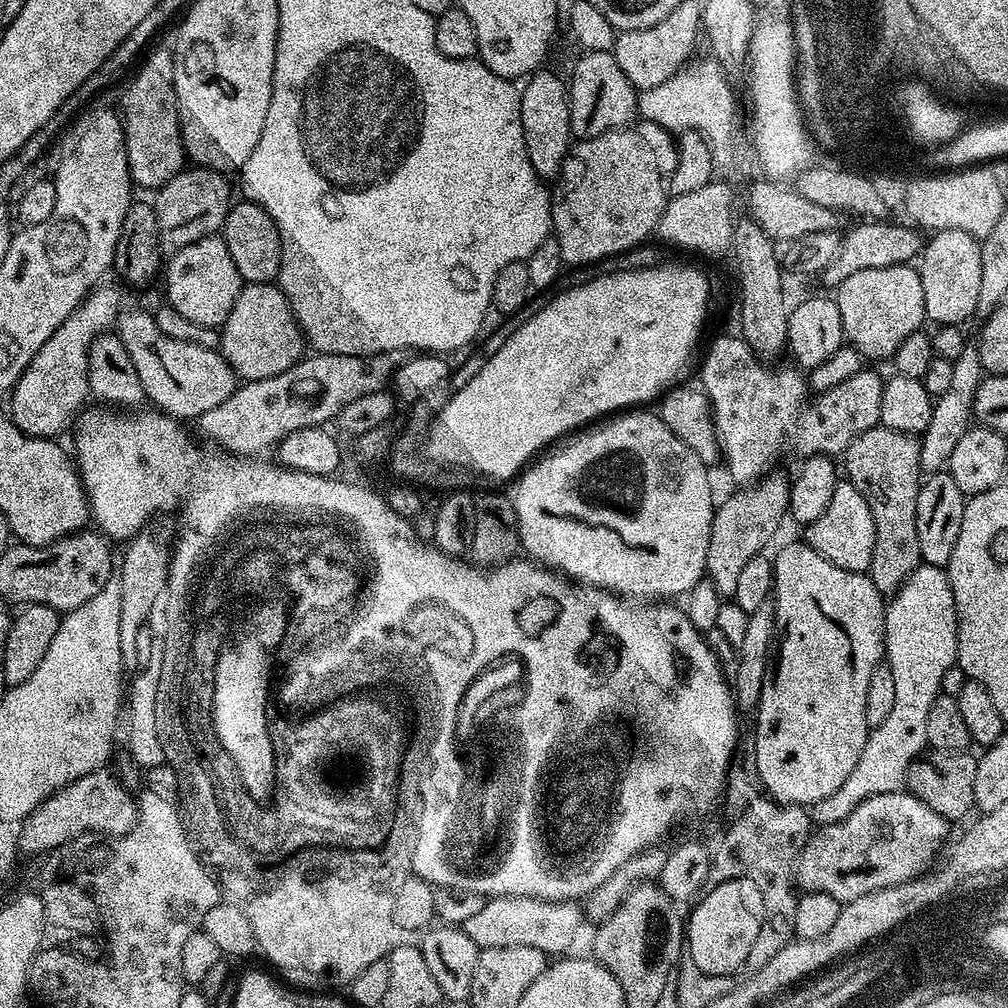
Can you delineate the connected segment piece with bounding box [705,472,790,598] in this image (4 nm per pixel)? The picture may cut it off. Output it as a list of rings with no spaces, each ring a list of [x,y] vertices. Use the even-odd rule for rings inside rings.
[[[771,472],[751,486],[737,489],[713,511],[705,573],[722,598],[735,597],[738,579],[750,559],[761,555],[777,534],[789,506],[789,479]]]

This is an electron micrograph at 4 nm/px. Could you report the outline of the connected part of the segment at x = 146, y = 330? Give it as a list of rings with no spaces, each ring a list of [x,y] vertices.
[[[140,308],[121,311],[114,332],[134,362],[145,397],[152,399],[159,411],[173,418],[195,421],[206,414],[206,410],[214,410],[214,406],[226,402],[238,387],[236,373],[217,349],[203,348],[194,342],[178,342],[178,338],[162,334],[151,311],[143,312]]]

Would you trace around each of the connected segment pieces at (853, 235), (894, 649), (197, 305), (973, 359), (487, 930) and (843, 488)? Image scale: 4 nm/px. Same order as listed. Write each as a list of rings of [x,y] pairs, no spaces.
[[[868,218],[863,222],[856,222],[848,233],[845,231],[841,235],[838,254],[834,254],[830,266],[826,266],[822,273],[828,290],[839,288],[841,282],[850,278],[850,274],[858,274],[858,270],[878,270],[899,264],[911,265],[919,257],[926,243],[925,237],[920,237],[921,233],[907,223],[883,224],[884,222],[880,218]]]
[[[922,562],[884,609],[884,654],[890,674],[894,674],[894,706],[886,722],[869,731],[862,758],[858,758],[858,766],[850,770],[850,778],[838,786],[833,796],[811,805],[811,819],[817,825],[842,822],[859,804],[866,802],[866,798],[898,792],[905,787],[916,757],[928,748],[926,725],[930,706],[934,706],[934,698],[942,694],[943,674],[956,664],[957,646],[956,607],[948,573],[944,568]]]
[[[219,235],[207,236],[198,242],[190,242],[190,246],[182,246],[182,250],[171,253],[169,260],[172,261],[166,264],[167,303],[178,310],[178,314],[190,318],[190,322],[219,329],[230,310],[234,310],[234,302],[242,287],[238,266],[234,266],[226,242]]]
[[[965,343],[962,354],[952,361],[954,374],[950,378],[950,387],[946,394],[935,397],[930,414],[930,426],[919,437],[920,442],[920,470],[921,473],[931,474],[943,472],[950,462],[950,454],[954,454],[954,446],[962,439],[973,423],[972,403],[975,401],[975,392],[984,380],[986,373],[980,361],[980,349],[975,343]]]
[[[497,896],[485,899],[482,910],[466,918],[463,930],[479,948],[534,946],[546,954],[564,954],[580,932],[582,908],[572,900],[539,900],[533,896]]]
[[[847,482],[837,483],[834,498],[830,498],[830,506],[822,513],[818,522],[807,525],[806,542],[822,558],[834,562],[842,570],[867,573],[874,554],[874,518],[870,514],[870,506],[866,506],[866,498],[858,494],[854,485]]]

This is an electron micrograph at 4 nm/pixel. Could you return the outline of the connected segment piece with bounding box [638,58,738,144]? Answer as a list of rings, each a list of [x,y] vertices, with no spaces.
[[[708,58],[705,64],[697,66],[693,72],[681,71],[671,76],[662,86],[654,86],[654,90],[639,93],[638,112],[643,119],[652,124],[660,124],[673,134],[685,130],[695,130],[712,144],[720,140],[720,120],[724,116],[738,116],[738,106],[732,97],[732,88],[728,85],[725,69],[716,63],[715,59]]]

